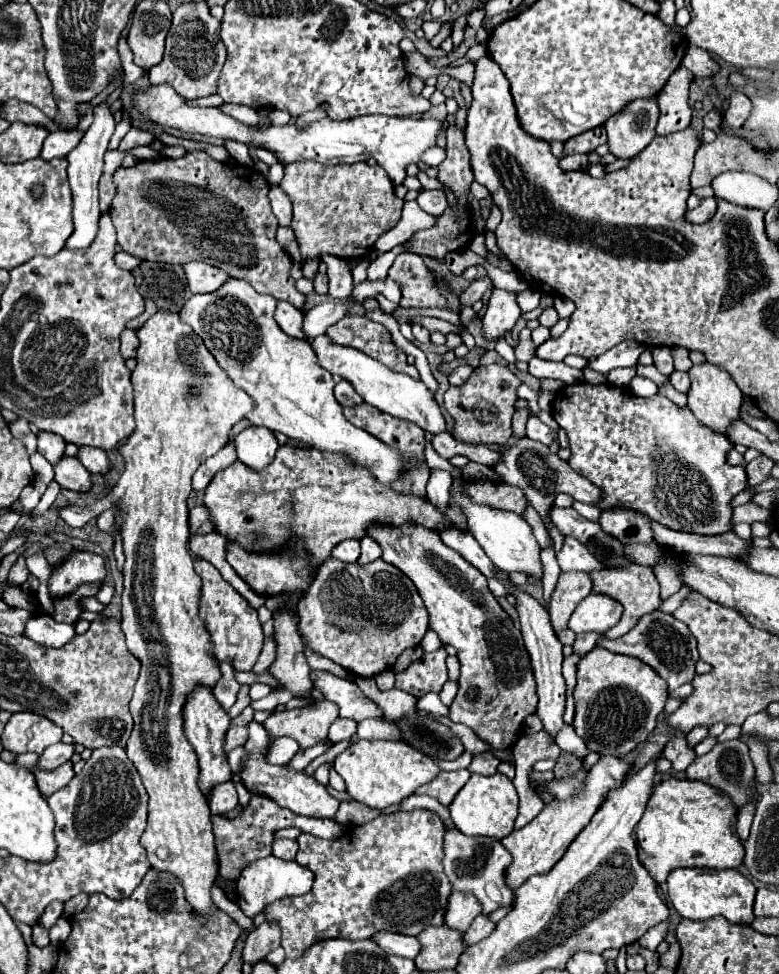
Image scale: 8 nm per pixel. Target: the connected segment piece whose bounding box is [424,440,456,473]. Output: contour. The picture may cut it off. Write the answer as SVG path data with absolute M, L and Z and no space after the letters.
M426 440L425 450L424 450L425 460L429 468L440 468L448 472L456 470L456 467L451 465L447 459L443 459L436 451L434 450L431 442Z

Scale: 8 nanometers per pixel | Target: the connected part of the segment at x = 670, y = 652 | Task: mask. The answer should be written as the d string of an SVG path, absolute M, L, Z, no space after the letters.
M650 612L650 614L642 616L628 634L624 634L622 638L616 638L616 640L602 638L598 642L598 646L606 648L610 652L616 652L616 654L634 656L634 658L650 664L668 682L668 690L674 690L686 682L692 682L694 666L700 658L696 640L688 632L686 624L674 620L670 614L664 614L664 612Z

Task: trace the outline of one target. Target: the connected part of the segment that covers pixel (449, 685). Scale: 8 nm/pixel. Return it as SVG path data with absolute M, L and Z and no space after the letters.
M448 680L448 682L444 684L442 692L440 692L442 702L444 702L446 706L450 706L452 700L454 700L454 696L456 696L456 692L458 692L458 682L456 682L456 680Z

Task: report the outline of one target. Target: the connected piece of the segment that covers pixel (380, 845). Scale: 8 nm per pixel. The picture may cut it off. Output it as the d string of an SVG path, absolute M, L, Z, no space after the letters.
M430 810L394 812L378 816L366 824L354 824L344 836L336 840L322 840L312 834L298 836L300 850L296 854L298 864L306 866L316 878L314 886L304 896L292 896L272 902L262 912L268 922L278 922L282 930L280 946L288 958L298 958L308 946L328 938L364 940L376 932L388 930L406 936L418 936L426 926L444 924L446 902L452 892L450 880L444 874L444 824Z

